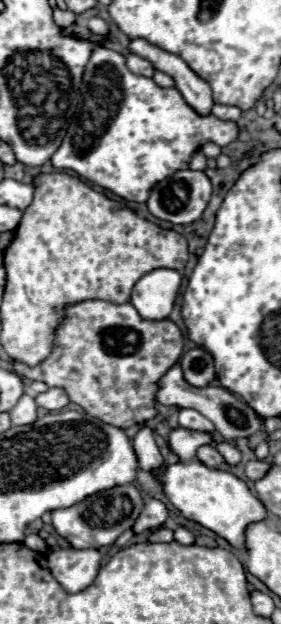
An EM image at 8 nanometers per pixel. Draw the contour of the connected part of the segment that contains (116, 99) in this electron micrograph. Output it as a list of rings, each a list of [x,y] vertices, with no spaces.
[[[94,46],[86,64],[82,86],[82,102],[64,136],[62,146],[52,156],[52,166],[58,170],[74,170],[80,178],[98,184],[124,200],[146,202],[154,184],[178,170],[186,170],[192,154],[208,140],[226,146],[238,138],[234,122],[218,120],[216,116],[198,116],[176,88],[160,88],[152,78],[136,76],[128,70],[126,58],[106,46]]]

